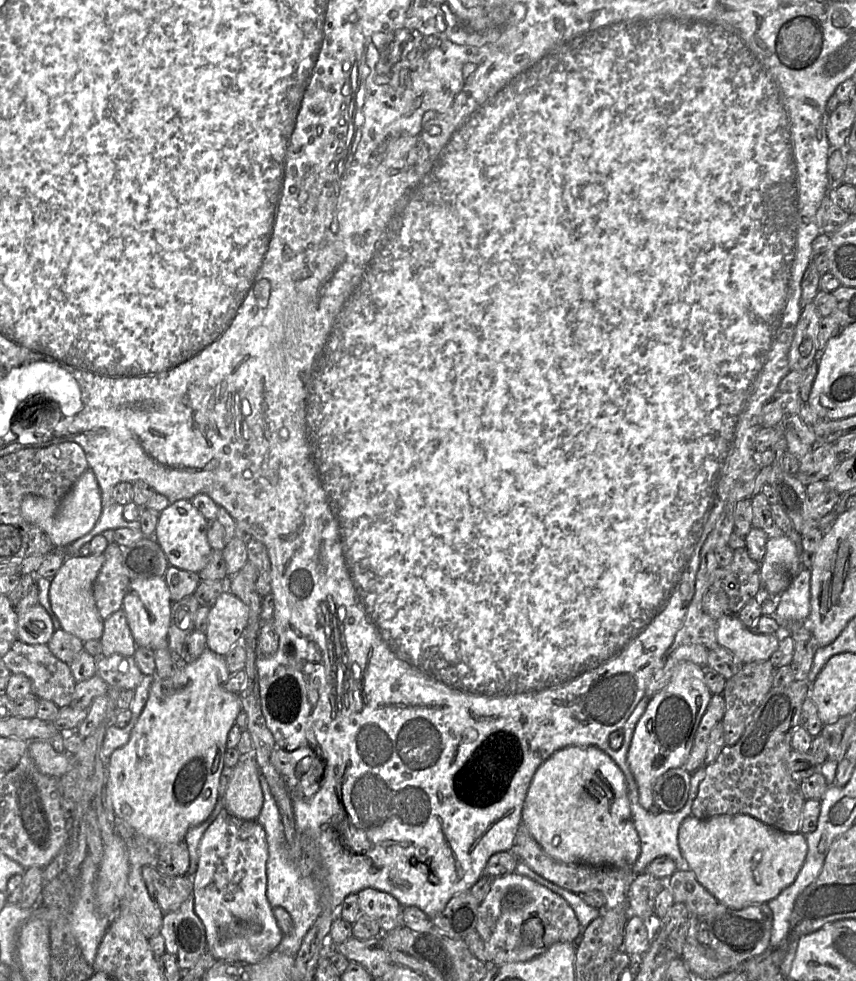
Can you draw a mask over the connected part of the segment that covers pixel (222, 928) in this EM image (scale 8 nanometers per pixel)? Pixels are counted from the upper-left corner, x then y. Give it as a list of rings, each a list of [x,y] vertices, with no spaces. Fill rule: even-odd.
[[[225,808],[217,815],[215,820],[206,829],[198,848],[197,869],[192,876],[194,900],[194,911],[203,923],[206,934],[206,951],[215,959],[223,962],[235,962],[235,964],[255,964],[266,958],[271,952],[276,950],[284,938],[284,934],[279,928],[273,913],[273,907],[267,899],[267,861],[268,861],[268,845],[266,834],[263,827],[257,820],[245,821],[231,815]]]

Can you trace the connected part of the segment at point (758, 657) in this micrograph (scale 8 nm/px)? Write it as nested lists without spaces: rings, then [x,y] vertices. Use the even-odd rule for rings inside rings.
[[[727,614],[717,621],[718,645],[730,651],[742,664],[769,660],[780,639],[776,634],[754,634],[737,615]]]

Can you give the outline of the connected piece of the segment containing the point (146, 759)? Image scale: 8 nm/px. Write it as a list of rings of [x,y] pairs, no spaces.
[[[206,648],[198,659],[192,663],[185,664],[174,676],[170,678],[158,678],[154,676],[154,681],[150,686],[147,702],[141,715],[135,724],[128,742],[116,749],[109,757],[106,770],[107,778],[105,789],[111,800],[114,814],[122,818],[135,830],[144,836],[164,843],[178,843],[184,841],[186,833],[193,827],[204,822],[212,813],[218,798],[218,785],[220,774],[224,768],[224,754],[226,742],[230,729],[234,726],[236,717],[242,711],[240,699],[237,694],[225,689],[225,684],[230,677],[224,656],[220,656]]]

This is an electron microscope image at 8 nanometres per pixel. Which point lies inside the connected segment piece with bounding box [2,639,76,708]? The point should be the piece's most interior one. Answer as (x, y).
(51, 679)

